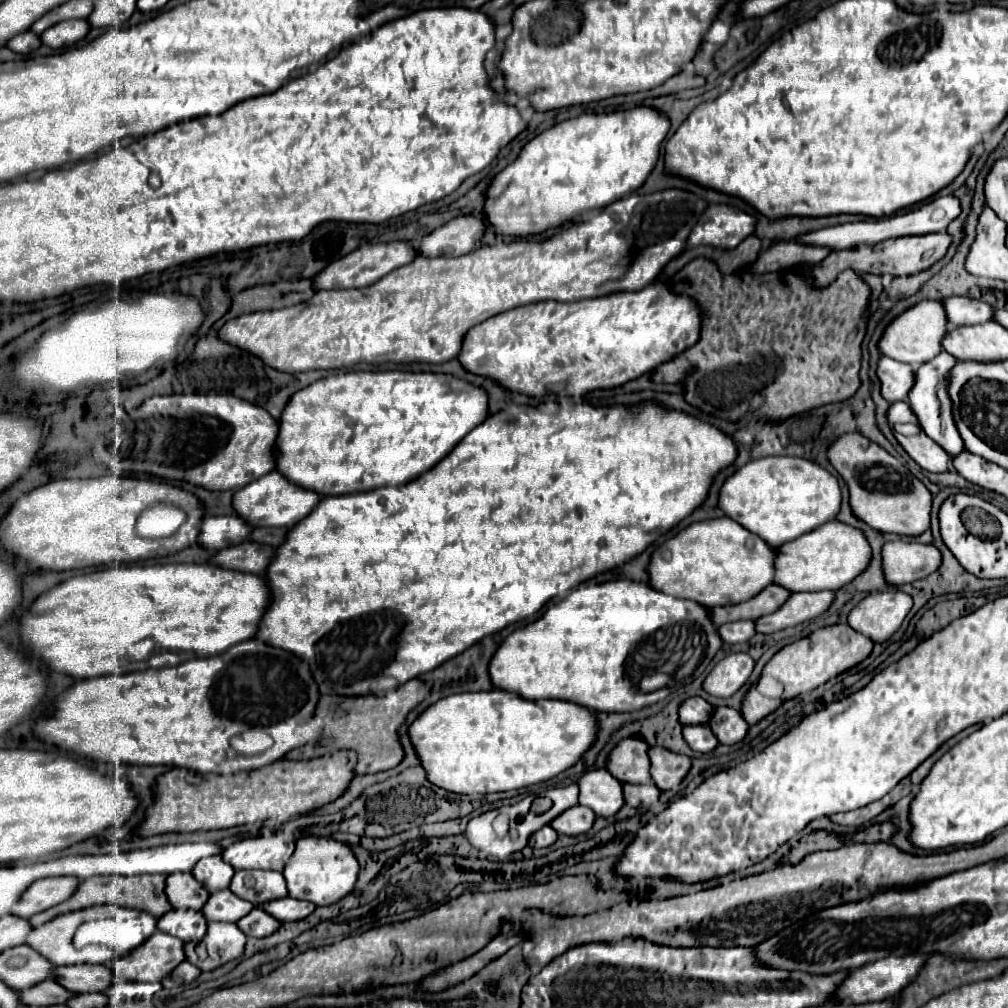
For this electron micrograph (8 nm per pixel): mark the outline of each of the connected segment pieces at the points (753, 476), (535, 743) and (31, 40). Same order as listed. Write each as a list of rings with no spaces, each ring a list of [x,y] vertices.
[[[762,457],[738,469],[720,489],[718,505],[742,527],[778,547],[786,541],[834,521],[842,505],[838,479],[824,467],[802,457]]]
[[[492,689],[450,695],[430,705],[410,725],[410,739],[434,785],[482,797],[554,779],[584,757],[598,731],[598,717],[588,707],[562,699],[530,701]]]
[[[24,31],[24,33],[16,35],[16,37],[12,37],[12,39],[8,41],[6,47],[12,49],[14,53],[28,55],[28,53],[36,51],[40,45],[42,45],[42,43],[40,43],[40,37],[38,37],[36,33],[32,33],[32,31]]]

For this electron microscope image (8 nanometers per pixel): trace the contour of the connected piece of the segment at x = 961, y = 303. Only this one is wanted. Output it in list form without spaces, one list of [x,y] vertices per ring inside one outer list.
[[[950,297],[944,299],[944,309],[952,327],[958,325],[978,325],[994,321],[994,309],[984,301],[970,297]]]

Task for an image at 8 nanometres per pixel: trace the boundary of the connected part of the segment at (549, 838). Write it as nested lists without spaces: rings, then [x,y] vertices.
[[[546,825],[540,831],[536,831],[534,837],[530,837],[528,845],[532,849],[544,849],[544,847],[550,847],[552,843],[556,843],[556,839],[558,839],[558,833],[554,829],[550,829],[550,825]]]

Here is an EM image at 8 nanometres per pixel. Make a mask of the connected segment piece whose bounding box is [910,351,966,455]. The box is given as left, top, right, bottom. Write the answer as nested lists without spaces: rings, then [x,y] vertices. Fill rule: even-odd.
[[[942,351],[936,359],[928,361],[926,365],[922,365],[918,371],[916,371],[916,383],[910,391],[910,407],[914,411],[914,415],[918,417],[920,421],[920,427],[926,435],[930,435],[944,451],[948,451],[950,455],[958,455],[958,453],[964,453],[966,447],[962,445],[962,437],[954,425],[954,415],[952,415],[952,401],[950,401],[950,395],[948,395],[948,375],[950,375],[950,369],[958,363],[956,357],[952,357],[950,353]]]

